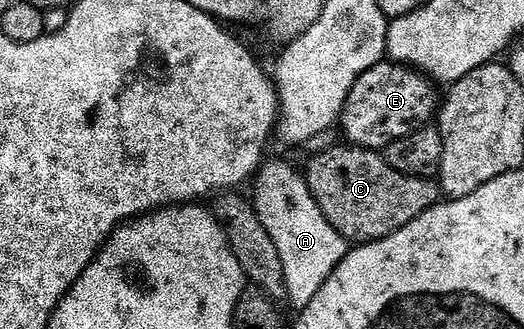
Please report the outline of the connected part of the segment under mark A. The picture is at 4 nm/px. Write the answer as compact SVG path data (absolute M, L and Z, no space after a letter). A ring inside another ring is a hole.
M271 160L255 177L254 207L262 226L266 226L266 234L274 238L274 246L282 258L287 299L292 299L296 310L303 310L343 262L344 255L350 251L350 244L340 229L328 221L320 203L313 198L305 173L295 172L284 160Z

